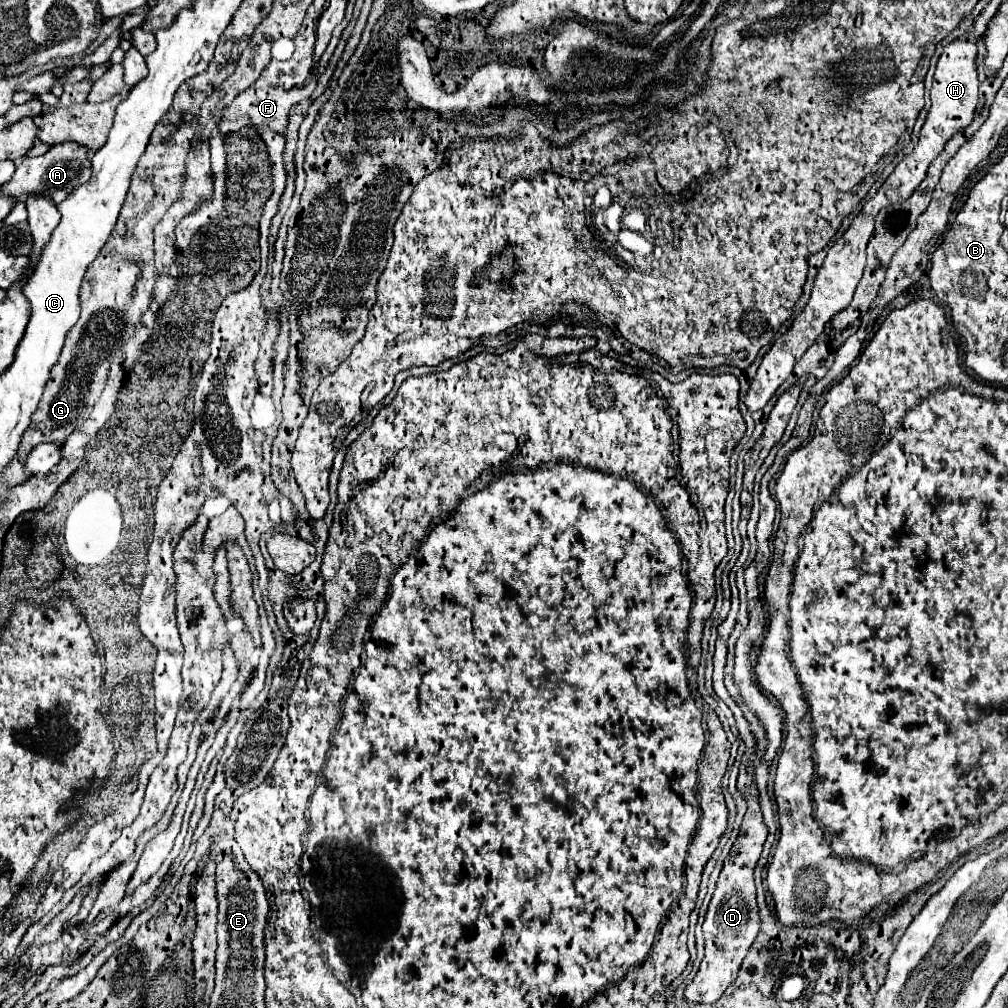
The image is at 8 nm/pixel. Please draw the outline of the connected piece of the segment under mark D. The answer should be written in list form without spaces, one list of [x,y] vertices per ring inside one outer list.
[[[738,781],[740,789],[744,787],[746,793],[744,799],[748,803],[748,811],[744,815],[744,821],[738,831],[738,839],[734,841],[730,855],[724,861],[724,867],[720,871],[716,891],[712,895],[712,901],[708,905],[706,919],[702,923],[704,933],[704,947],[706,955],[700,963],[700,969],[694,977],[694,981],[684,989],[686,1001],[694,1003],[716,1003],[728,985],[736,981],[736,975],[740,971],[742,959],[746,957],[752,941],[758,935],[760,929],[760,917],[758,917],[758,905],[756,905],[756,887],[754,887],[754,867],[760,859],[762,845],[768,835],[768,827],[762,823],[762,811],[758,803],[758,789],[752,781]]]

